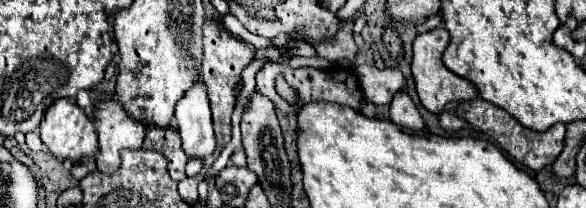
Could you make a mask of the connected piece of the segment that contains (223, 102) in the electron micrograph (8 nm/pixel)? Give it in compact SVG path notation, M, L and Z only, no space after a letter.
M206 19L202 25L204 31L204 59L202 59L202 67L200 67L200 79L206 83L208 87L208 97L210 97L210 107L212 107L212 121L214 121L214 135L216 135L216 153L208 155L204 161L204 167L208 169L218 153L222 151L222 147L230 141L230 115L234 109L234 89L236 83L240 79L242 69L254 59L256 49L246 45L242 39L234 37L224 25L222 21L216 19Z

